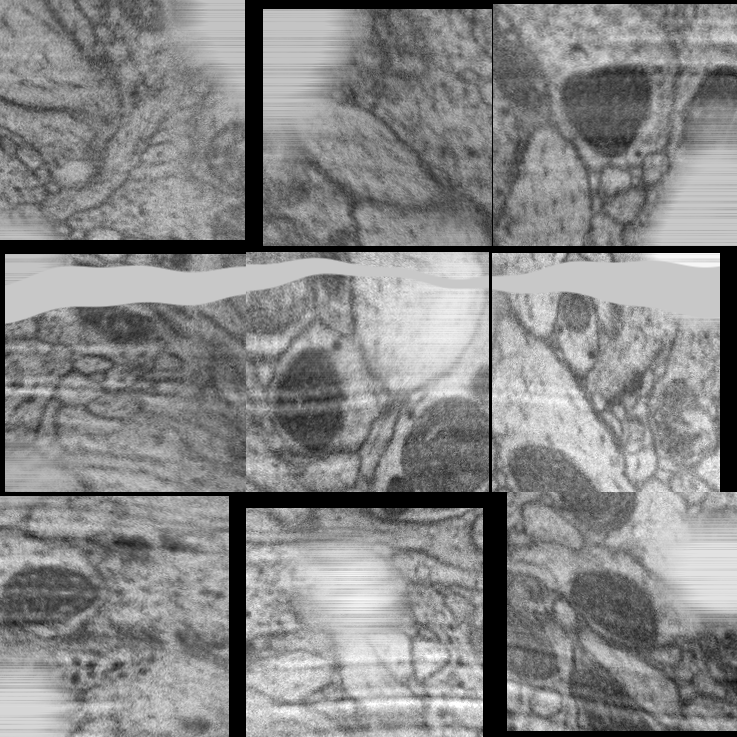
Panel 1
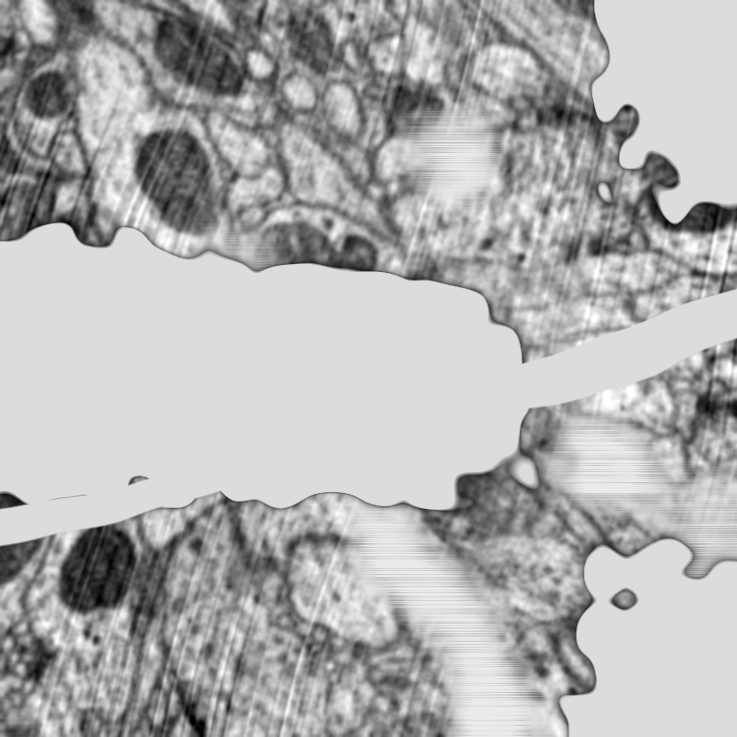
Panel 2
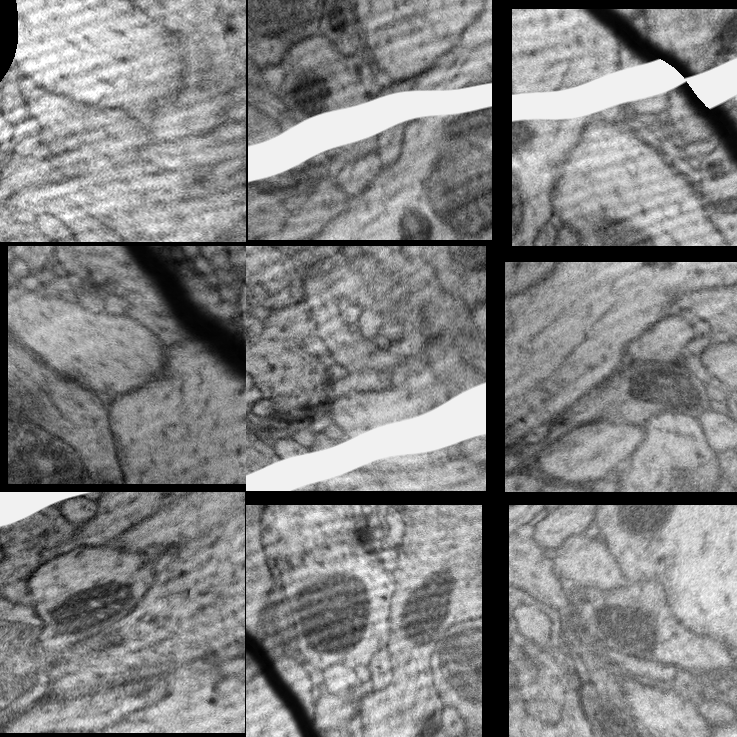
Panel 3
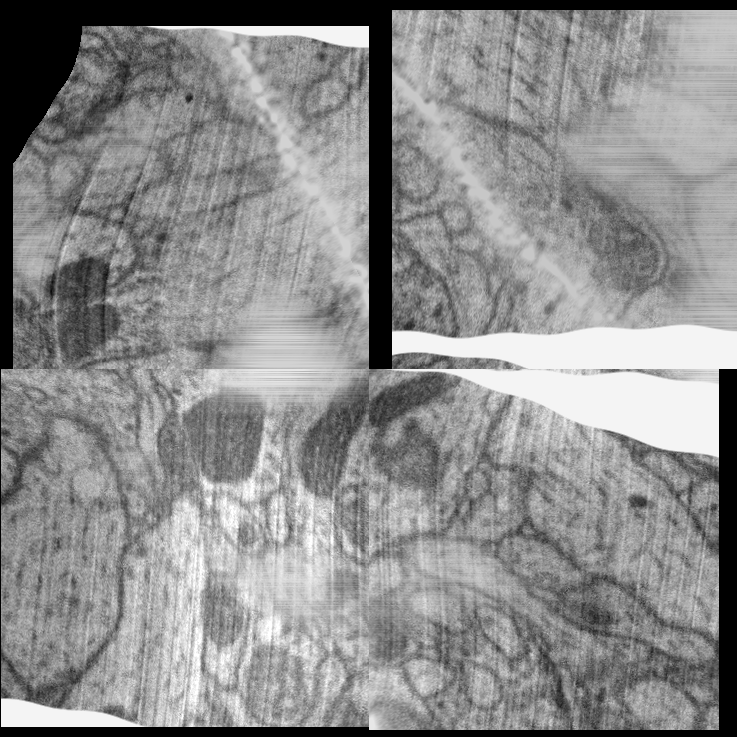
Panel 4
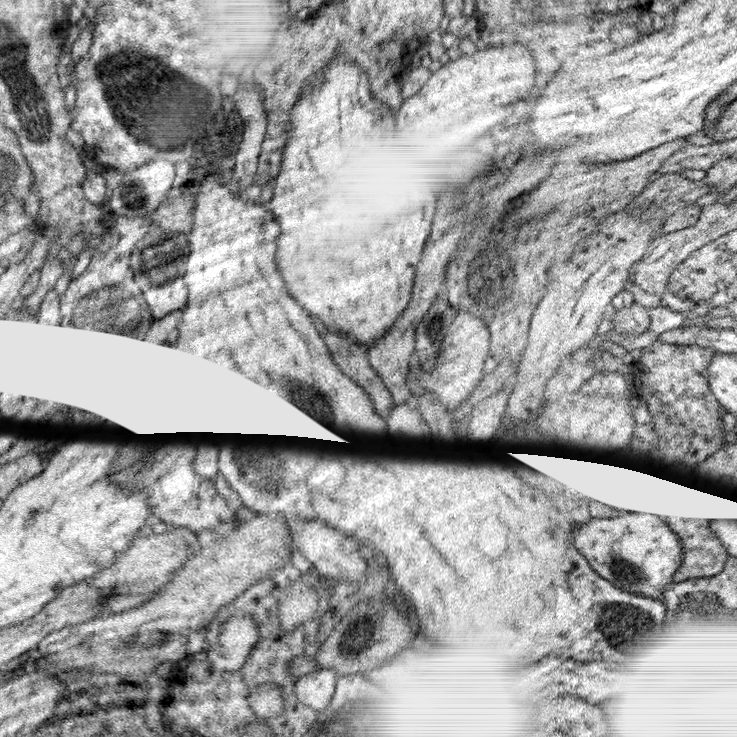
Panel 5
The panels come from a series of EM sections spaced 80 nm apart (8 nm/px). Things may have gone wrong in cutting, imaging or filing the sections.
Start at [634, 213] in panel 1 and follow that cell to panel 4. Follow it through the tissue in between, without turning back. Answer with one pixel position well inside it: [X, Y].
[221, 554]

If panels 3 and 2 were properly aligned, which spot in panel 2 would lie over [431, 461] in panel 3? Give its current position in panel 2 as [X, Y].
[558, 343]

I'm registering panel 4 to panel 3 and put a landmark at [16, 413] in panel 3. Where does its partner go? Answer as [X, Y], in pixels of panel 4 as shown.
[608, 191]

